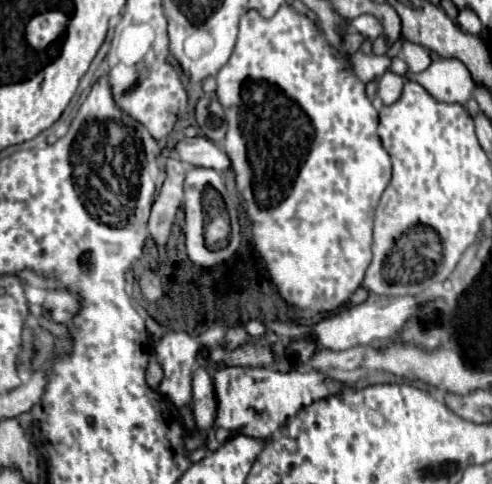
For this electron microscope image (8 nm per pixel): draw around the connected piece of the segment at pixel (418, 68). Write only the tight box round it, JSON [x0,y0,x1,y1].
[401,43,431,73]

